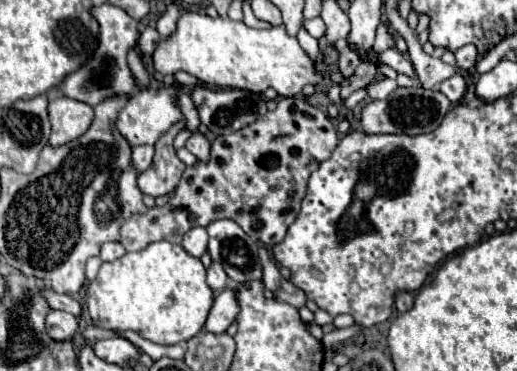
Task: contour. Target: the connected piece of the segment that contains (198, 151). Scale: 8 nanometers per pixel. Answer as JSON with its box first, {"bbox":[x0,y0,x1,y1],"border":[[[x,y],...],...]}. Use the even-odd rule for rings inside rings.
{"bbox":[185,133,211,161],"border":[[[193,133],[185,147],[187,147],[199,161],[209,161],[209,153],[211,153],[209,141],[207,141],[201,133]]]}

